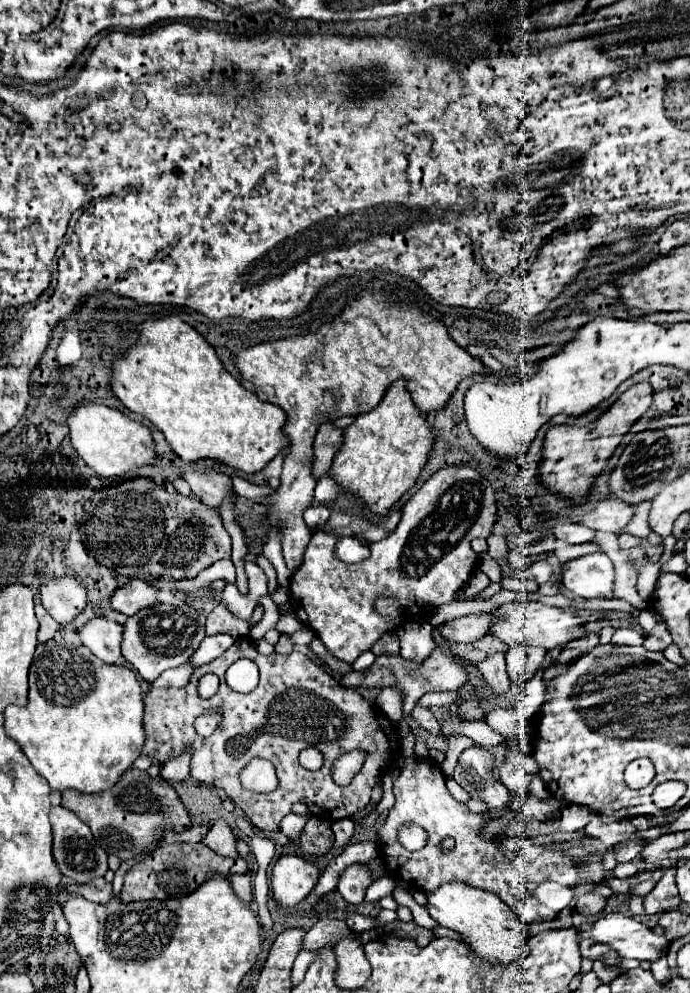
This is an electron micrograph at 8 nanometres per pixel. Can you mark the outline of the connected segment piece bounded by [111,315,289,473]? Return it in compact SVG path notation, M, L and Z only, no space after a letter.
M171 315L159 321L145 321L139 329L141 339L137 345L133 345L123 359L113 363L113 393L129 411L149 419L183 461L197 463L199 459L211 459L243 473L257 473L275 455L287 449L289 439L283 435L283 423L287 421L285 411L277 405L259 401L255 393L233 379L219 361L215 349L191 325Z

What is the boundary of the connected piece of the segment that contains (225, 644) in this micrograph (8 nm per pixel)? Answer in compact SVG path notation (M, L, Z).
M215 633L211 637L205 637L201 647L195 651L195 655L189 659L195 667L211 663L213 659L217 659L219 655L223 655L231 645L235 643L235 637L227 635L227 633Z

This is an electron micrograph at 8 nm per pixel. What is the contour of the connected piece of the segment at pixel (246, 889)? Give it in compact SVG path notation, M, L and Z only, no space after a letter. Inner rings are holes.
M233 875L233 891L235 895L239 895L239 899L243 899L243 903L247 903L247 907L251 905L251 875Z

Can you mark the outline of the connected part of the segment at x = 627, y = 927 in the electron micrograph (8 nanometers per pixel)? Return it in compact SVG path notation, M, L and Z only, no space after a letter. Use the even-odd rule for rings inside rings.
M621 913L597 917L597 921L591 923L591 937L613 947L623 957L633 957L651 963L659 959L671 943L665 935L655 935L641 921L625 917Z

